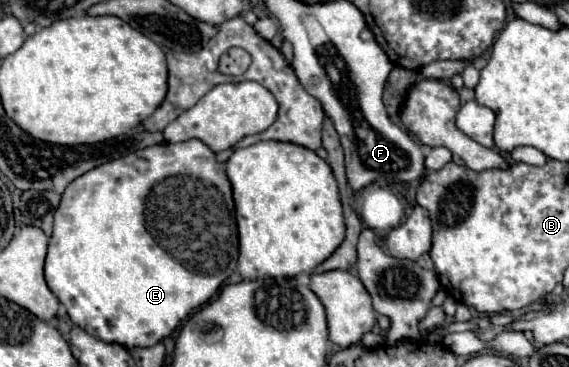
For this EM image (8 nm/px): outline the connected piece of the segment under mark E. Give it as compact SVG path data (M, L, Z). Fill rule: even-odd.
M185 140L179 144L165 142L135 154L101 164L65 188L61 204L55 210L53 236L45 260L47 284L67 308L73 324L103 342L115 342L127 348L155 346L167 338L193 310L198 310L217 295L226 279L221 270L227 270L239 252L235 208L233 216L215 216L217 210L213 210L217 208L215 190L219 190L219 198L233 196L225 164L219 164L217 158L213 164L215 152L211 148L201 140ZM131 160L145 164L147 170L143 172L139 166L129 164Z

